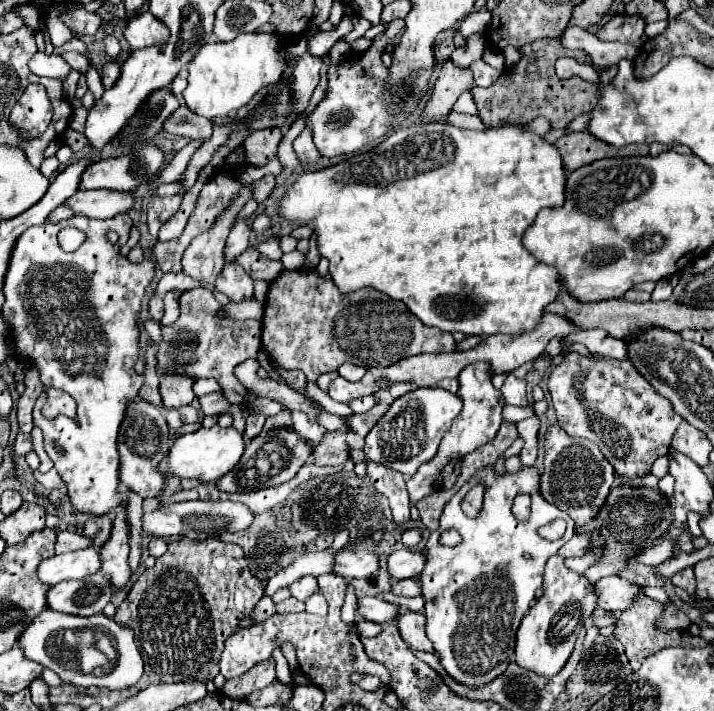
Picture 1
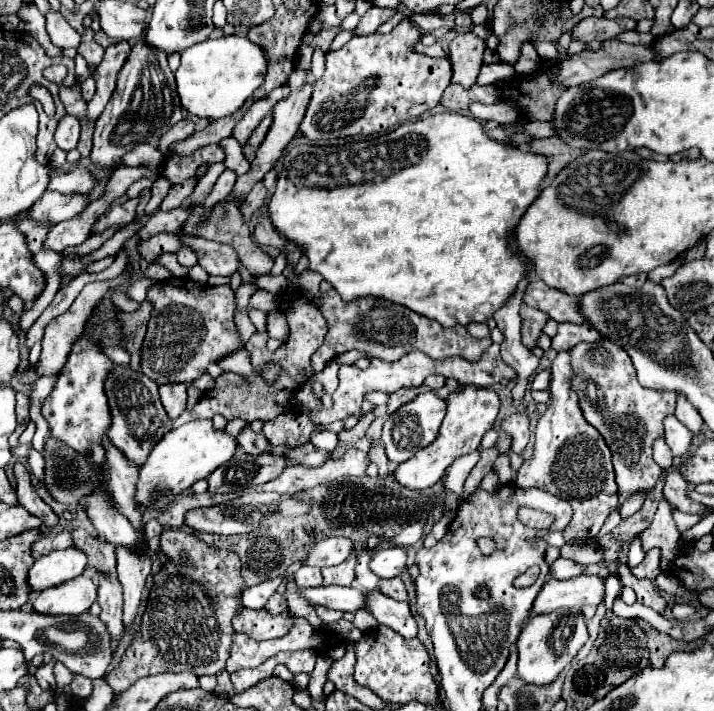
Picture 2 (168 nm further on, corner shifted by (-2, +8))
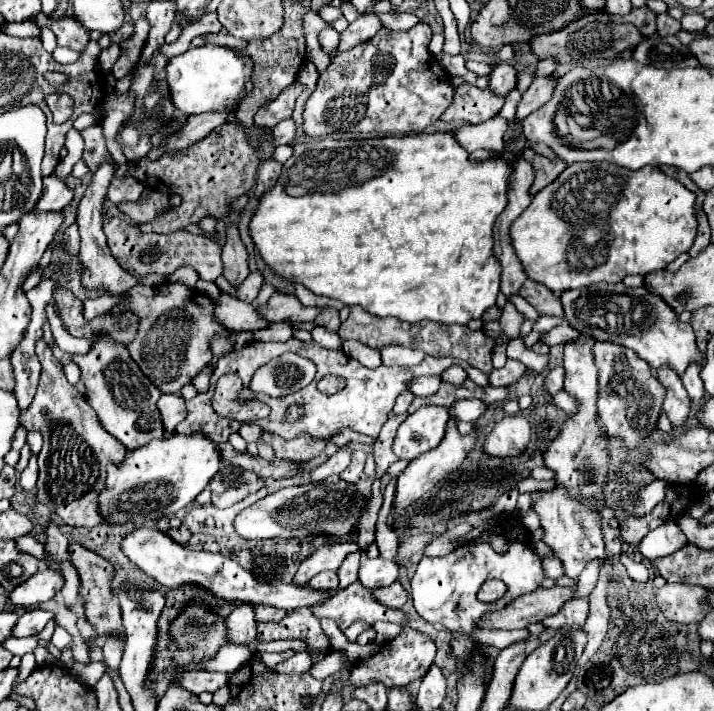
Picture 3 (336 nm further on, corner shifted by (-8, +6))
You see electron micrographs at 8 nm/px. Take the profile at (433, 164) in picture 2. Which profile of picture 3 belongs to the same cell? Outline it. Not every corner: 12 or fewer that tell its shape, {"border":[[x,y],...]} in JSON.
{"border":[[455,131],[297,143],[265,265],[377,317],[495,305],[513,163]]}

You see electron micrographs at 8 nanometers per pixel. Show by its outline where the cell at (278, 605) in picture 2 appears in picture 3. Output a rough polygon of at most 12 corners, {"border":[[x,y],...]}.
{"border":[[257,605],[257,621],[281,621],[285,609],[273,605]]}

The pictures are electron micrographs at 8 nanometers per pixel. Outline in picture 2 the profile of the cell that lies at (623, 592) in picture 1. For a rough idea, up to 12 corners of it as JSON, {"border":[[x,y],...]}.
{"border":[[597,575],[547,579],[531,615],[561,607],[599,605],[605,581]]}

